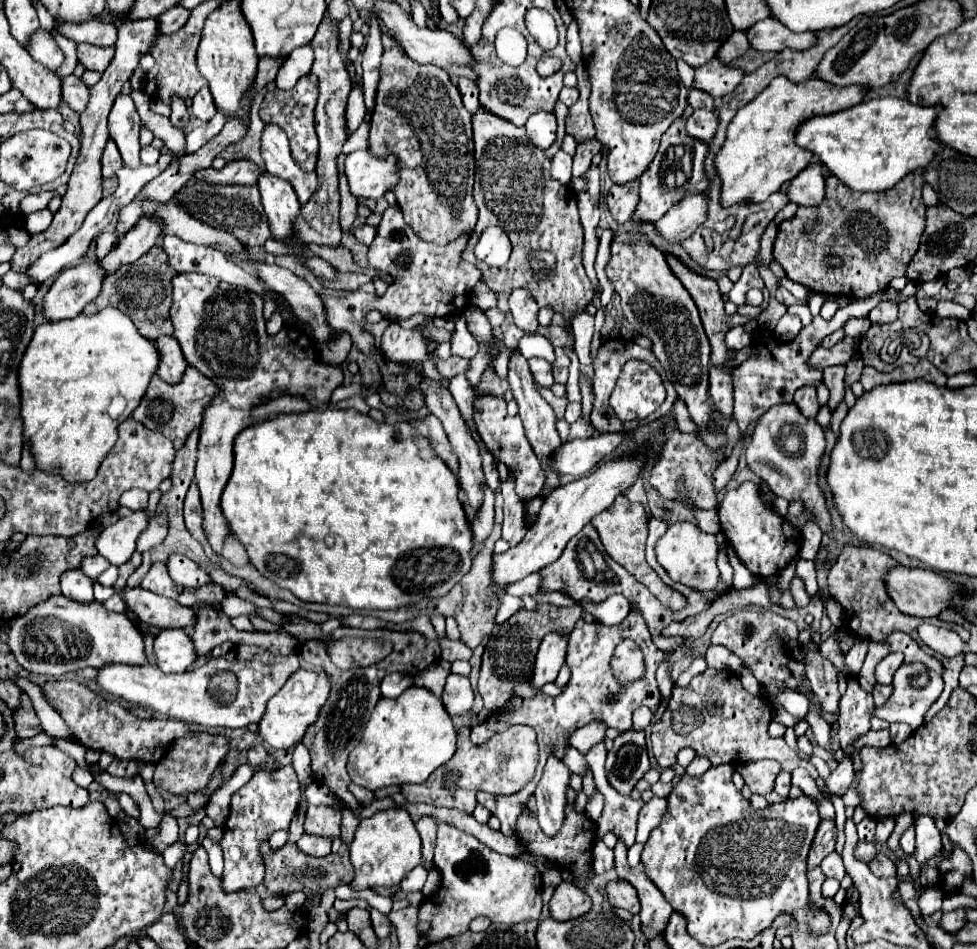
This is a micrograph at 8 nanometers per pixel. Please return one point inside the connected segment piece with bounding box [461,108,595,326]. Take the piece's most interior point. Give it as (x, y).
(514, 189)

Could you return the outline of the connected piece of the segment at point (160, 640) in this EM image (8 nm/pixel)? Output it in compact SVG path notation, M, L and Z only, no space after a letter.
M161 630L155 636L155 656L167 674L191 670L197 662L197 650L185 630Z

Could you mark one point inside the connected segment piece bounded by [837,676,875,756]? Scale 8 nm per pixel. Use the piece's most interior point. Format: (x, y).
(856, 705)

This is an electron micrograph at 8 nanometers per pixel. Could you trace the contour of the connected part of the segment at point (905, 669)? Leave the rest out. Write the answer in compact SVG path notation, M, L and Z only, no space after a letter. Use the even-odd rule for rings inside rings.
M919 662L901 664L899 670L895 672L895 678L893 678L893 694L881 708L875 710L875 716L885 718L889 722L905 722L915 730L915 728L919 728L923 724L925 712L939 698L941 690L943 690L943 680L941 680L941 676L937 672L925 668Z

